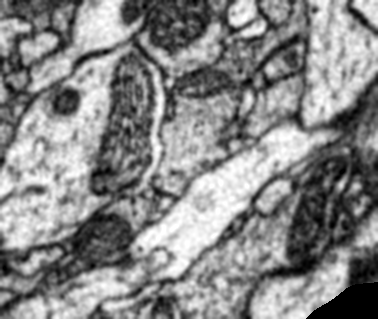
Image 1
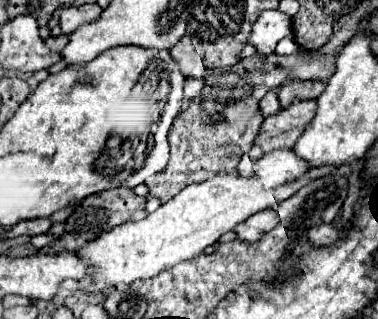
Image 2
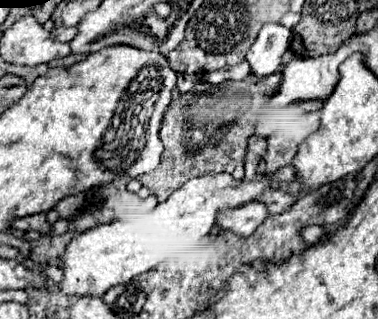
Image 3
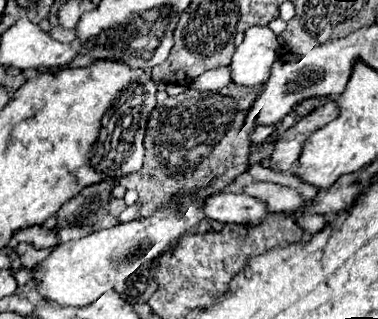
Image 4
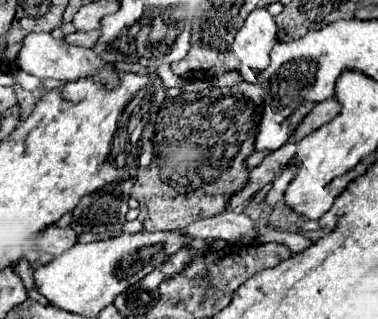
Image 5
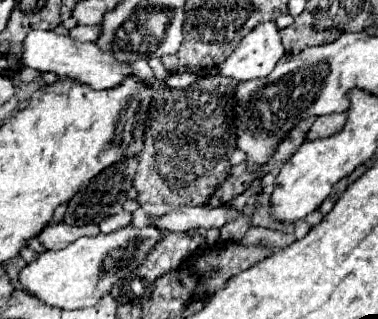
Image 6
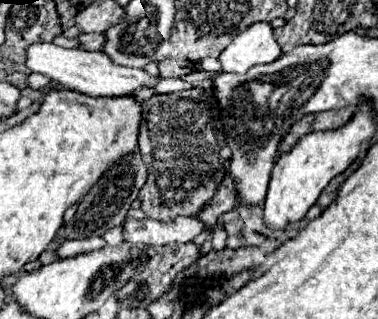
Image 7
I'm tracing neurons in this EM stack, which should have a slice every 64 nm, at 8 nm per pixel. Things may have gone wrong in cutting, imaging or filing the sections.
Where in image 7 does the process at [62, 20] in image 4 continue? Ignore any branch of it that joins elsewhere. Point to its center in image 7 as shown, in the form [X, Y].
[103, 14]

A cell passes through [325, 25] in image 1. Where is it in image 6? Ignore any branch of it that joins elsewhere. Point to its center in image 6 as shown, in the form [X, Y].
[306, 180]

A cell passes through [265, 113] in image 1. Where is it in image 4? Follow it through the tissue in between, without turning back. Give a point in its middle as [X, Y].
[288, 146]

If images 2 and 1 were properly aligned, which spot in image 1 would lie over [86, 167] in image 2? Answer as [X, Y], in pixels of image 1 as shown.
[87, 188]

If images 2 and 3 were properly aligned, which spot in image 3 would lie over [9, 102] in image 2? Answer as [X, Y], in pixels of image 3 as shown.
[9, 92]

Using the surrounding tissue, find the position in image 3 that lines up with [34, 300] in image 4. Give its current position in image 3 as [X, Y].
[40, 296]

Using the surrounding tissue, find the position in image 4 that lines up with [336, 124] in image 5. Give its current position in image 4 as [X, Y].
[349, 123]

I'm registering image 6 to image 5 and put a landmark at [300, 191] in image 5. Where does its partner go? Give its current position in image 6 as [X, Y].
[292, 181]

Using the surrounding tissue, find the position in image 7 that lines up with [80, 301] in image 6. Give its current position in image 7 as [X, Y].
[83, 309]

